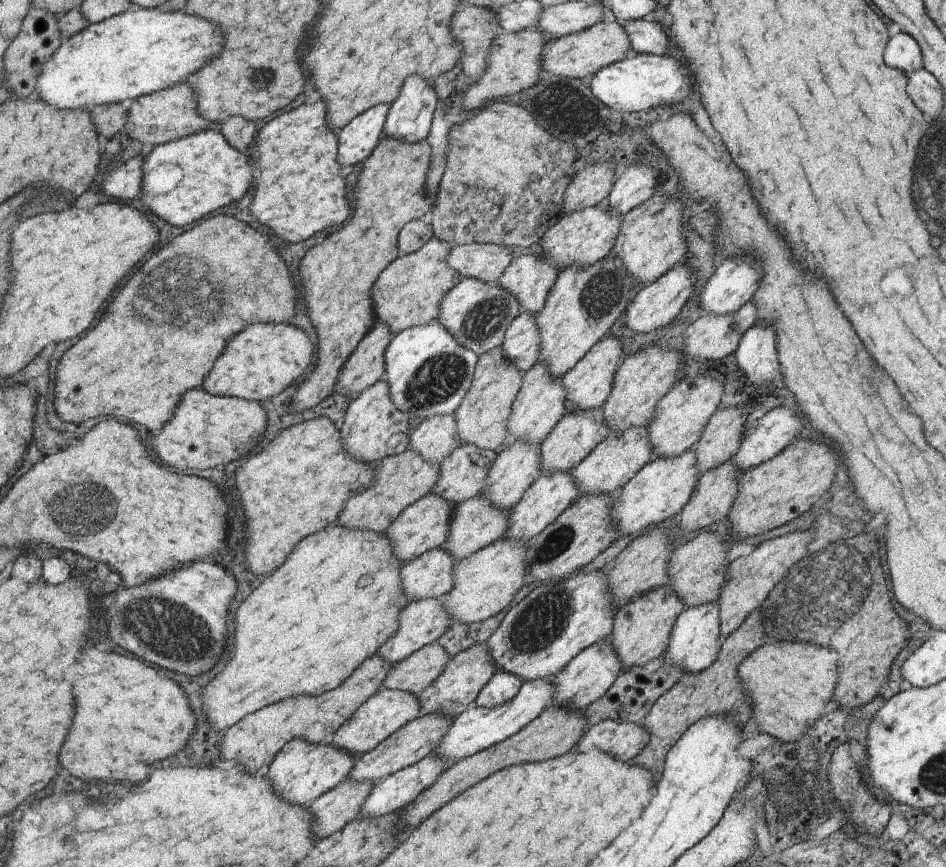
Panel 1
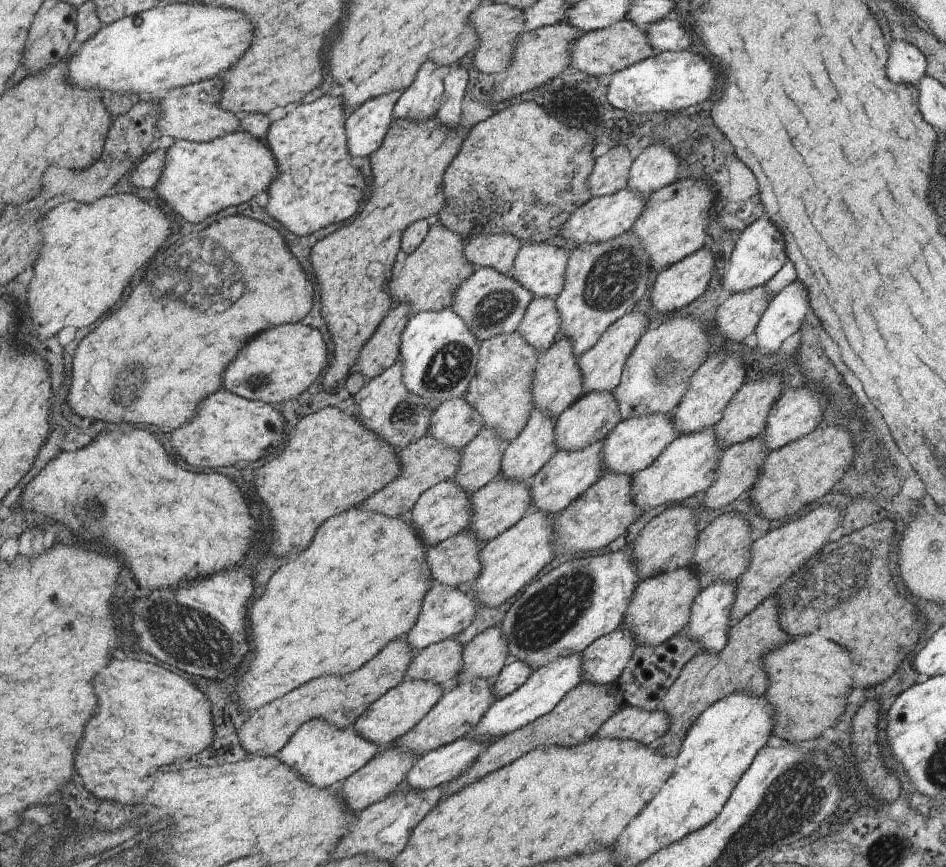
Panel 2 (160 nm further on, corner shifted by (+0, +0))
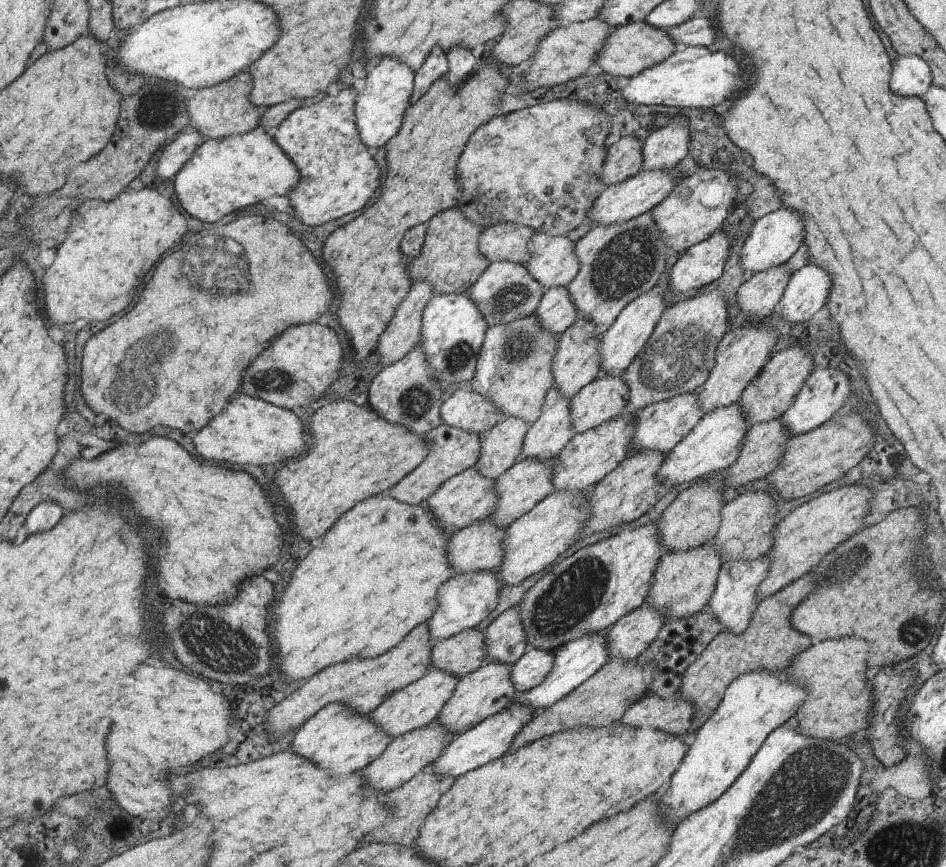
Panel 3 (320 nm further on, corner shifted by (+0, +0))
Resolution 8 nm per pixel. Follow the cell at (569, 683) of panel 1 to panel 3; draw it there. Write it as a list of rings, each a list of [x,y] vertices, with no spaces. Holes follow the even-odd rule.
[[[642,603],[620,620],[607,634],[609,660],[636,660],[659,635],[667,619],[650,603]]]

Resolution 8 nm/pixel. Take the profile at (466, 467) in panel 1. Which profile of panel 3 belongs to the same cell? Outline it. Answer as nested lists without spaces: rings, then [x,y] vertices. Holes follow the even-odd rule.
[[[505,416],[484,434],[482,454],[475,467],[485,477],[502,476],[522,457],[524,439],[531,426],[521,418]]]

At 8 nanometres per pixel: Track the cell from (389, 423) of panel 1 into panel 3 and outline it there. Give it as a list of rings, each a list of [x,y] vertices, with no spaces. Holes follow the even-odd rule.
[[[416,345],[403,359],[385,366],[371,382],[368,404],[389,423],[403,424],[417,435],[426,436],[439,427],[442,404],[442,383],[433,375],[427,353]]]

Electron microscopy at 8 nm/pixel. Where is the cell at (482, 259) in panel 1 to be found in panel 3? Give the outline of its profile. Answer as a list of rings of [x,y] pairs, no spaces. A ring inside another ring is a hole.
[[[498,221],[484,229],[479,238],[479,249],[492,263],[512,261],[526,265],[531,257],[529,242],[535,233],[520,223]]]

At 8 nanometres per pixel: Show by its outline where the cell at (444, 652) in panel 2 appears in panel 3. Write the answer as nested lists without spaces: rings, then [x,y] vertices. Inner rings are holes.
[[[479,628],[435,642],[431,652],[432,668],[463,677],[483,666],[488,658],[485,633]]]

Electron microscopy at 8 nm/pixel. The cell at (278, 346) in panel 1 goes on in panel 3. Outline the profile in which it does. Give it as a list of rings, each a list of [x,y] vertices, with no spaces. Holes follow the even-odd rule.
[[[322,324],[288,328],[280,340],[276,340],[252,361],[240,391],[285,409],[307,406],[308,402],[318,400],[325,394],[326,388],[337,380],[340,364],[342,344],[332,328]]]

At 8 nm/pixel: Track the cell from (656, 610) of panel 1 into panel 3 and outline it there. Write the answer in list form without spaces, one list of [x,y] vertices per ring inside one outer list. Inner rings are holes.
[[[714,542],[687,551],[664,553],[653,574],[651,591],[645,602],[658,609],[667,620],[689,617],[706,608],[715,591],[723,560]]]

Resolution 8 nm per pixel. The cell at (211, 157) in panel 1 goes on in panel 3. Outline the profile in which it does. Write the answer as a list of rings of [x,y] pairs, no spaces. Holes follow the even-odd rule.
[[[260,125],[244,134],[204,141],[194,151],[189,162],[180,169],[173,184],[177,199],[180,200],[180,204],[183,205],[184,210],[190,216],[199,218],[202,222],[216,222],[230,212],[236,212],[236,210],[242,210],[246,206],[258,204],[266,198],[288,195],[291,190],[294,190],[301,178],[302,173],[291,157],[280,148],[279,144],[276,144],[272,133],[268,133]]]

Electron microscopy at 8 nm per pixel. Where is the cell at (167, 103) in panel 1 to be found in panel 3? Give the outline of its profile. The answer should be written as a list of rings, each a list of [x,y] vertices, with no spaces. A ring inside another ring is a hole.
[[[246,70],[216,86],[198,89],[198,92],[187,100],[187,111],[193,116],[193,129],[200,131],[203,138],[208,140],[244,134],[260,126],[263,108],[251,103],[250,96],[253,88],[253,76],[250,70]]]

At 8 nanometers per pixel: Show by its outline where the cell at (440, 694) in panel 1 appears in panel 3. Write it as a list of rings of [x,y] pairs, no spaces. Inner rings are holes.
[[[518,605],[499,614],[484,633],[489,652],[486,661],[514,665],[529,648]]]

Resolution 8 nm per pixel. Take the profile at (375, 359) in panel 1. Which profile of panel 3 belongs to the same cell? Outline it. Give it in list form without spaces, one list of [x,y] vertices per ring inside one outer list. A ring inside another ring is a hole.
[[[416,281],[375,348],[385,366],[403,359],[422,339],[422,316],[434,296],[428,281]]]

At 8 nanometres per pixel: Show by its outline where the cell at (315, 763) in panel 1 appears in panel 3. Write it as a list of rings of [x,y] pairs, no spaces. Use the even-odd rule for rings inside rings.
[[[330,703],[308,719],[297,732],[291,749],[333,774],[360,772],[378,759],[390,746],[393,738],[371,719],[361,715],[344,703]]]

